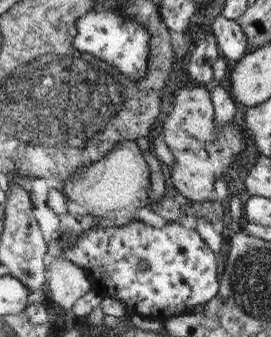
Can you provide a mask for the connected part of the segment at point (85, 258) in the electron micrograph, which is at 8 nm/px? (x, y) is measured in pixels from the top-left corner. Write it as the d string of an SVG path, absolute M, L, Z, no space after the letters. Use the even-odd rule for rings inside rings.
M132 222L124 228L106 228L100 224L98 228L84 232L70 250L62 250L62 254L58 256L64 260L70 260L74 266L88 272L92 290L100 292L102 298L110 296L110 298L122 300L128 316L140 314L152 320L186 316L186 314L192 314L198 306L204 306L210 300L214 300L222 286L222 282L218 282L218 266L214 262L214 252L210 250L210 246L206 246L206 240L202 238L202 234L194 230L186 230L178 224L166 224L164 228L152 228L152 226L146 226L144 222ZM140 260L148 264L148 268L142 272L136 270Z

